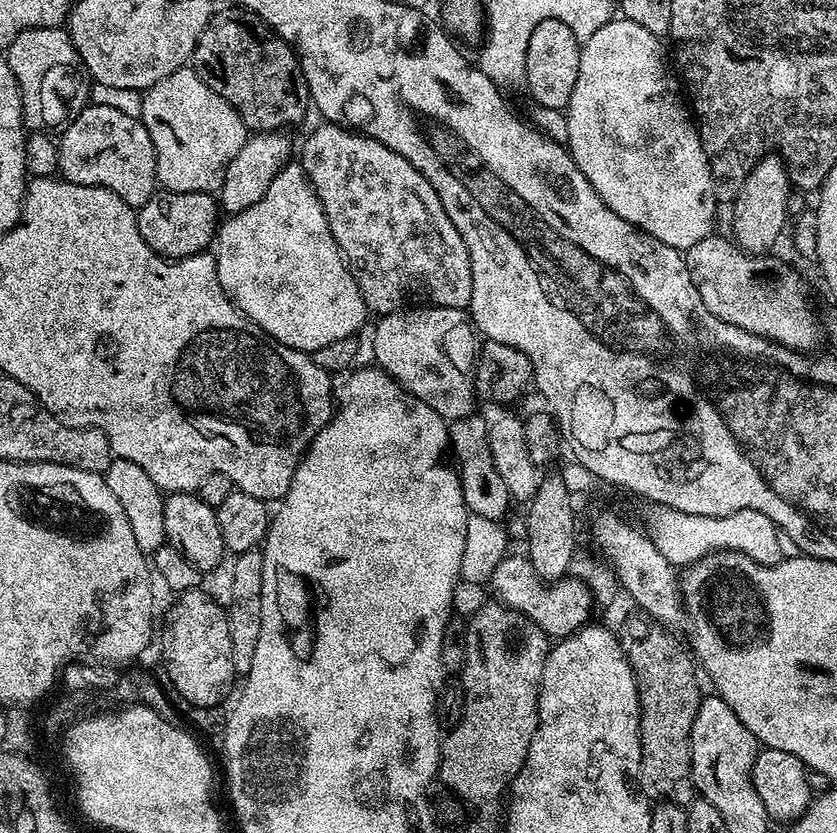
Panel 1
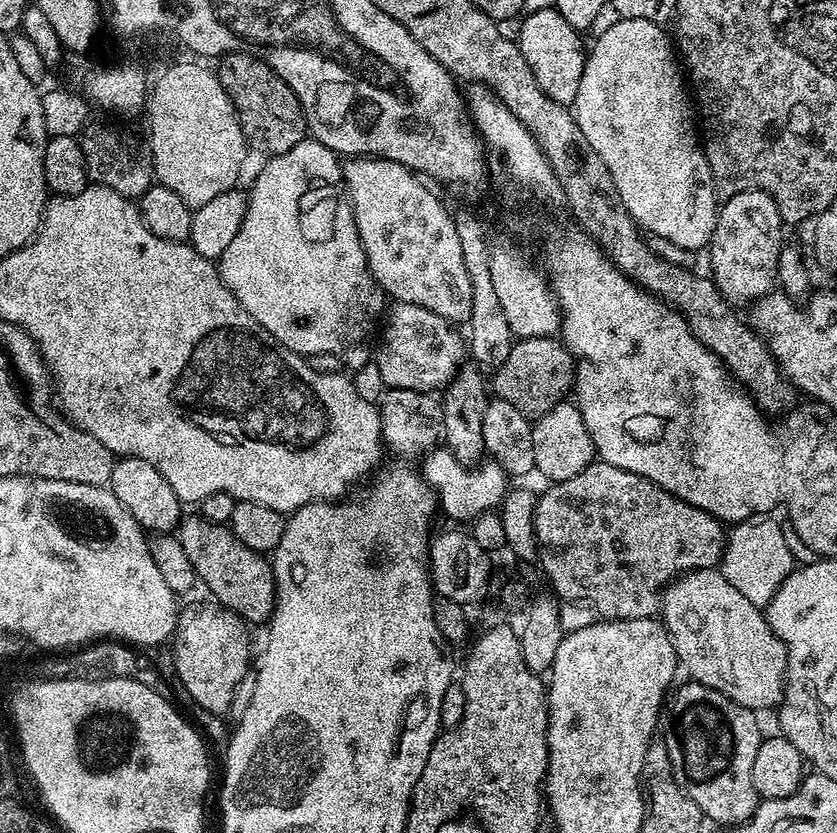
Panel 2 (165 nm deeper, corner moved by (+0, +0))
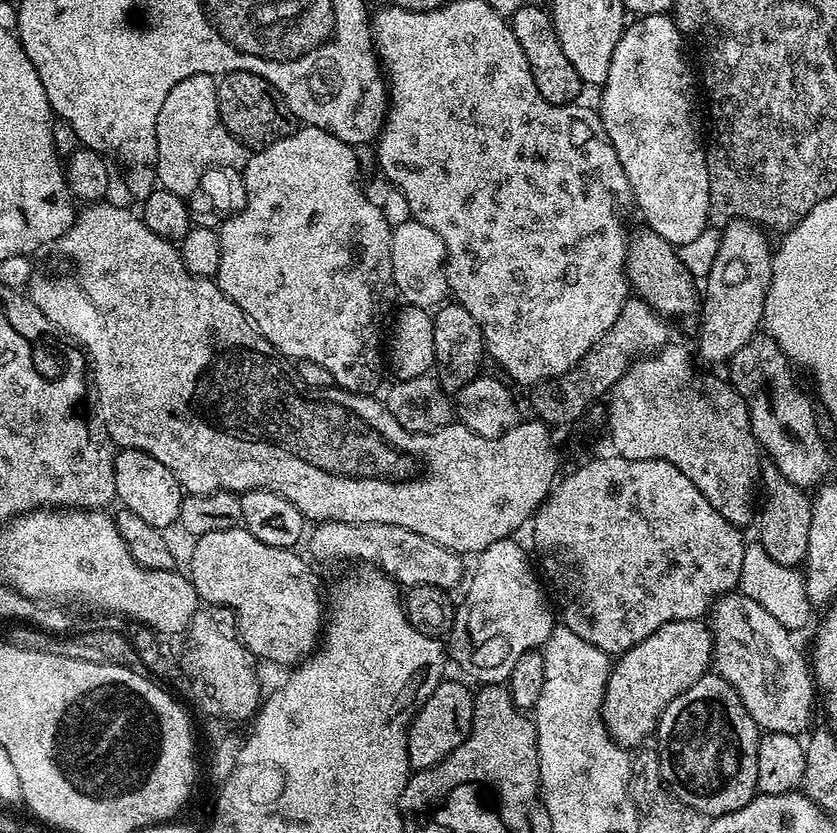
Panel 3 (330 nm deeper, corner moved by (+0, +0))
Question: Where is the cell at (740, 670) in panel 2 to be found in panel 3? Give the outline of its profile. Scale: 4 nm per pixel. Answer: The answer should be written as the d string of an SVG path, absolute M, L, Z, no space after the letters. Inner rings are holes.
M739 590L725 593L710 609L712 664L715 675L721 676L738 694L742 706L754 718L757 728L800 736L812 716L814 681L809 661L796 649L793 633L766 614L754 598Z

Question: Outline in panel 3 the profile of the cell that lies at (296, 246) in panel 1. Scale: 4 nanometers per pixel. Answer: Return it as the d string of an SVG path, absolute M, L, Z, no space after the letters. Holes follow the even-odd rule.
M307 126L297 127L296 131L286 138L253 151L247 157L242 168L246 186L244 209L227 217L223 221L224 225L219 225L218 228L222 258L218 262L218 270L214 279L217 286L226 294L226 298L233 300L248 315L252 327L262 333L279 350L281 356L291 358L296 362L309 359L310 362L320 363L326 370L330 370L335 387L345 388L348 392L364 394L372 390L372 387L379 382L380 367L384 368L386 364L385 357L382 355L380 335L383 337L386 332L384 315L388 311L390 311L389 313L393 311L394 289L390 260L390 240L393 229L390 227L390 223L388 224L387 218L384 217L383 210L378 205L371 204L364 197L364 192L360 189L359 182L356 181L356 171L360 168L359 162L356 161L356 152L357 149L353 145L334 138L334 134L321 128Z

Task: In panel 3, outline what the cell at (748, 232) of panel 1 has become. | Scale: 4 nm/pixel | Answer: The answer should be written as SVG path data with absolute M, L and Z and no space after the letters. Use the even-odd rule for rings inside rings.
M731 220L723 225L721 232L724 233L716 244L716 257L708 272L708 293L703 293L698 321L701 358L708 364L723 365L751 342L761 327L772 277L774 248L768 245L765 229L750 220Z

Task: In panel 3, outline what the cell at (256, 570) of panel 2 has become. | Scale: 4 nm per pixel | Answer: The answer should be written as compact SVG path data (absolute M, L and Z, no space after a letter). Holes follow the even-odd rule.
M231 528L230 530L214 530L214 534L202 534L195 537L192 548L192 561L189 562L187 571L190 573L192 585L196 587L196 595L201 601L207 602L212 606L229 608L236 617L235 629L240 640L248 649L252 651L253 657L259 658L261 661L269 660L272 664L288 664L287 666L295 666L301 660L312 655L317 647L318 641L322 636L322 621L326 616L326 604L320 601L320 580L312 573L312 568L299 556L299 551L291 548L279 548L278 546L266 546L262 542L258 542L258 538L254 538L254 534L250 534L243 528Z

